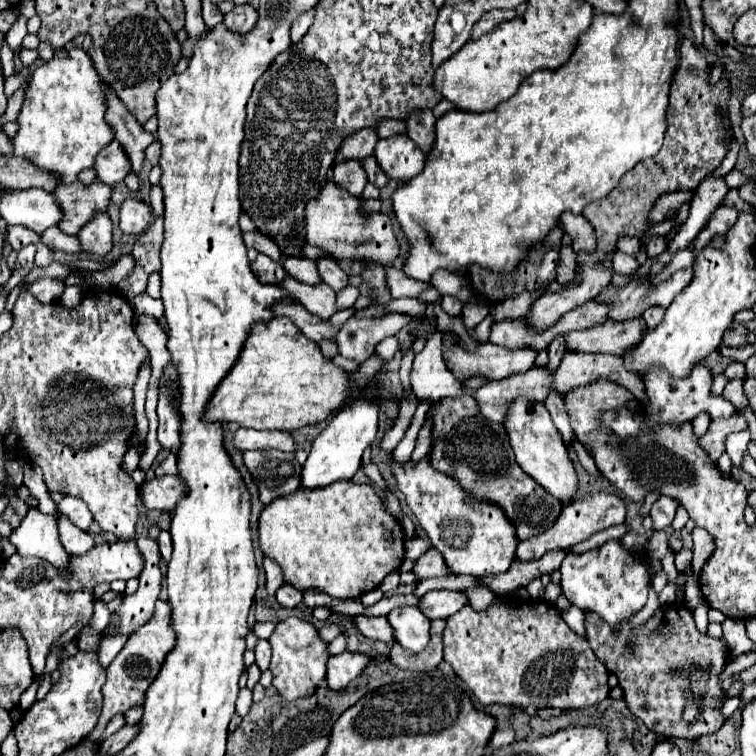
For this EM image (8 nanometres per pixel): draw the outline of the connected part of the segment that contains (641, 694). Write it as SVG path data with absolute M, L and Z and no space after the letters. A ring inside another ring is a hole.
M686 603L662 605L646 623L632 625L630 619L624 619L618 627L610 627L596 613L584 611L584 629L596 657L606 665L610 673L618 677L618 685L624 691L624 701L630 713L656 735L668 739L698 739L716 733L726 723L726 717L720 711L720 703L726 695L718 683L718 677L728 661L728 643L724 639L712 639L706 633L700 633ZM684 663L696 663L710 675L708 691L700 693L700 697L690 691L692 687L690 681L686 681L686 675L676 677L678 665ZM690 699L692 703L696 699L702 699L702 715L694 723L686 723L682 719L682 711L688 707Z

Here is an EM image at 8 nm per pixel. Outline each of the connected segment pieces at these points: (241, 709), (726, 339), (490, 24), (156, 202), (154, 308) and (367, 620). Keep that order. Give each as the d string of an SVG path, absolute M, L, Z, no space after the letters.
M240 689L240 695L238 695L238 701L236 701L236 713L240 717L244 717L250 709L250 703L252 703L252 691L250 689Z
M732 323L732 325L726 329L726 333L724 333L724 337L722 337L722 343L728 345L728 347L742 347L742 345L746 343L746 335L748 335L746 325L742 325L742 323Z
M492 9L492 11L486 11L486 13L482 15L482 19L474 25L474 29L472 29L472 39L478 39L480 35L492 31L498 23L510 21L510 19L514 19L514 17L516 17L516 11L514 11L514 9Z
M152 185L150 189L150 203L156 217L164 214L163 193L159 185Z
M142 293L132 299L132 307L136 313L142 313L154 319L162 319L162 299L152 299L146 293Z
M356 615L354 627L360 635L374 639L374 641L390 641L394 643L394 633L390 631L390 623L386 623L386 617L368 617L368 615Z

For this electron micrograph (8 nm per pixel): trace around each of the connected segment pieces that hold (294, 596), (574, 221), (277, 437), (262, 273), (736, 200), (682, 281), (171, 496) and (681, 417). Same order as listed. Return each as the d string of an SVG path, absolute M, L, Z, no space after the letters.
M282 585L278 591L276 591L276 601L282 605L282 607L296 607L300 601L302 601L302 593L290 585Z
M570 211L562 213L560 223L564 225L564 231L572 237L572 247L576 253L580 251L594 251L596 247L596 235L590 223L582 219L582 215L572 215Z
M238 429L234 437L234 445L240 451L246 449L280 449L294 451L294 441L290 433L282 431L256 431L256 429Z
M262 253L256 257L256 261L252 261L250 269L254 271L256 279L258 279L260 283L264 283L264 285L282 283L282 281L288 277L288 273L284 271L284 267L282 267L280 263L272 261L270 257L266 257L266 255L262 255Z
M737 188L730 189L726 197L724 198L723 205L735 207L738 210L746 211L749 213L752 213L754 208L751 204L743 201L740 198Z
M682 269L670 275L666 281L662 281L656 287L650 283L648 277L644 279L636 277L636 279L630 279L620 289L616 289L614 285L604 287L594 297L594 301L610 307L608 319L612 321L638 319L648 307L660 305L666 309L672 303L672 299L690 283L690 277L692 277L692 269Z
M162 475L140 485L142 505L146 509L160 509L172 511L176 501L186 493L186 485L176 475Z
M698 363L696 367L692 367L694 371L690 371L688 377L684 379L674 379L666 369L660 367L650 367L642 373L642 383L644 383L644 393L648 397L648 403L642 405L642 417L650 419L648 425L672 425L672 427L680 427L682 423L692 421L700 413L708 413L710 419L716 417L730 417L734 415L734 407L732 403L728 403L724 397L716 397L712 395L712 371L710 367Z

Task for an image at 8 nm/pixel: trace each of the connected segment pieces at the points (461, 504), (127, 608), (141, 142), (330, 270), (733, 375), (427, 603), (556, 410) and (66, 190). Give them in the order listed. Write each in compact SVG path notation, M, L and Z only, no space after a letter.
M430 455L422 457L418 463L408 461L406 465L400 465L394 457L390 457L390 469L408 507L428 533L432 547L444 555L448 569L454 575L466 573L474 577L488 577L508 571L516 557L518 537L514 525L498 505L470 497L452 475L432 469Z
M136 539L136 543L138 543L138 549L142 551L142 555L144 555L144 559L146 559L146 567L144 567L144 571L142 571L142 575L140 575L140 587L138 587L138 591L136 591L134 595L126 595L126 597L124 597L122 605L112 613L112 617L110 617L110 621L108 621L108 625L106 625L106 629L102 631L102 643L100 643L100 647L98 647L98 661L100 661L100 665L102 665L104 669L106 669L106 667L110 665L110 661L122 651L122 647L124 647L126 641L128 641L128 637L130 637L138 627L142 627L144 623L150 621L150 617L152 617L152 613L154 613L154 603L158 601L158 595L160 595L160 579L162 579L162 573L160 573L160 567L158 567L158 563L160 563L158 543L156 543L154 539Z
M108 89L106 93L106 101L108 101L106 121L114 127L116 139L122 143L122 149L128 153L132 171L138 173L142 169L144 151L150 143L156 141L156 135L144 131L144 127L134 119L134 115L130 115L126 105L118 99L118 95L114 95L112 89Z
M318 259L316 265L318 265L322 281L328 283L334 291L340 291L348 285L348 275L338 267L338 263L334 259Z
M732 361L730 365L728 365L728 369L724 371L724 375L728 377L728 379L746 379L746 367L744 367L744 363L738 363L738 361Z
M434 589L420 597L418 609L428 619L448 619L458 609L466 605L466 597L460 591L446 591L446 589Z
M550 391L546 401L544 401L544 407L548 409L548 413L552 415L552 421L554 421L554 427L560 431L562 439L570 445L572 437L574 437L574 431L568 423L568 413L566 413L566 407L562 403L562 395L558 391Z
M94 179L90 185L80 181L60 183L54 191L58 205L62 207L64 219L58 225L66 235L76 235L94 215L106 213L112 195L112 185L104 185Z

